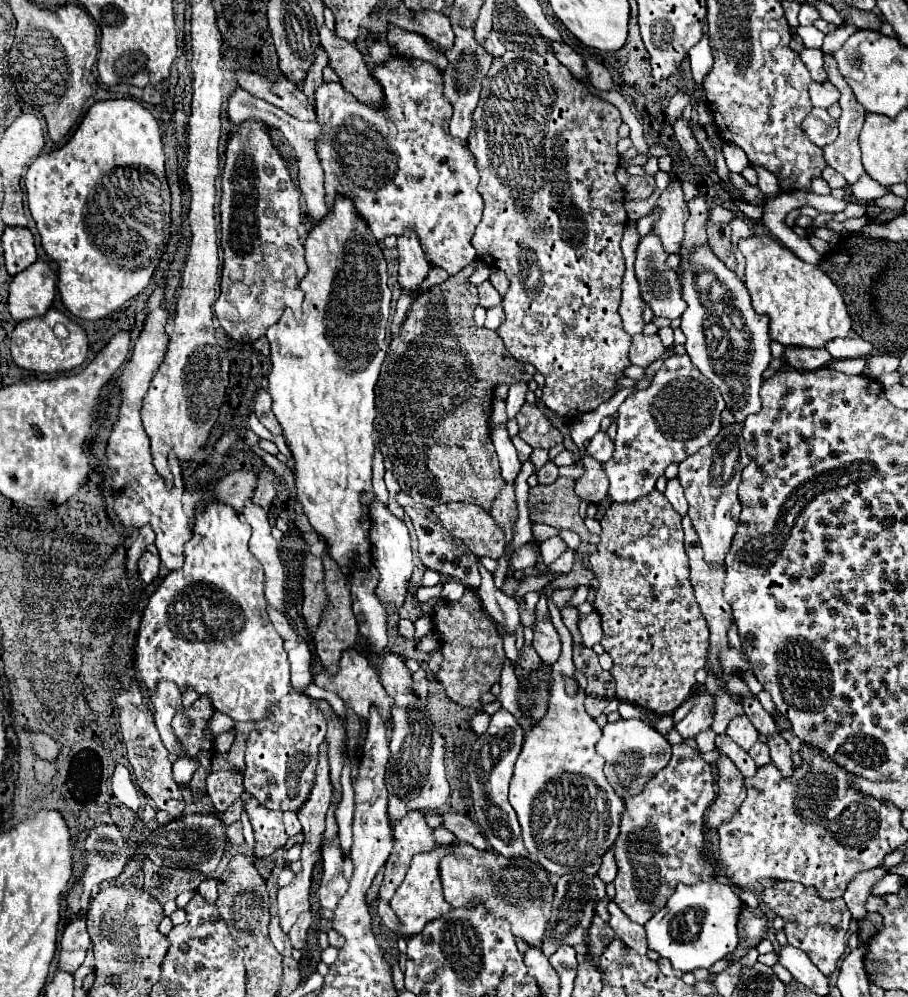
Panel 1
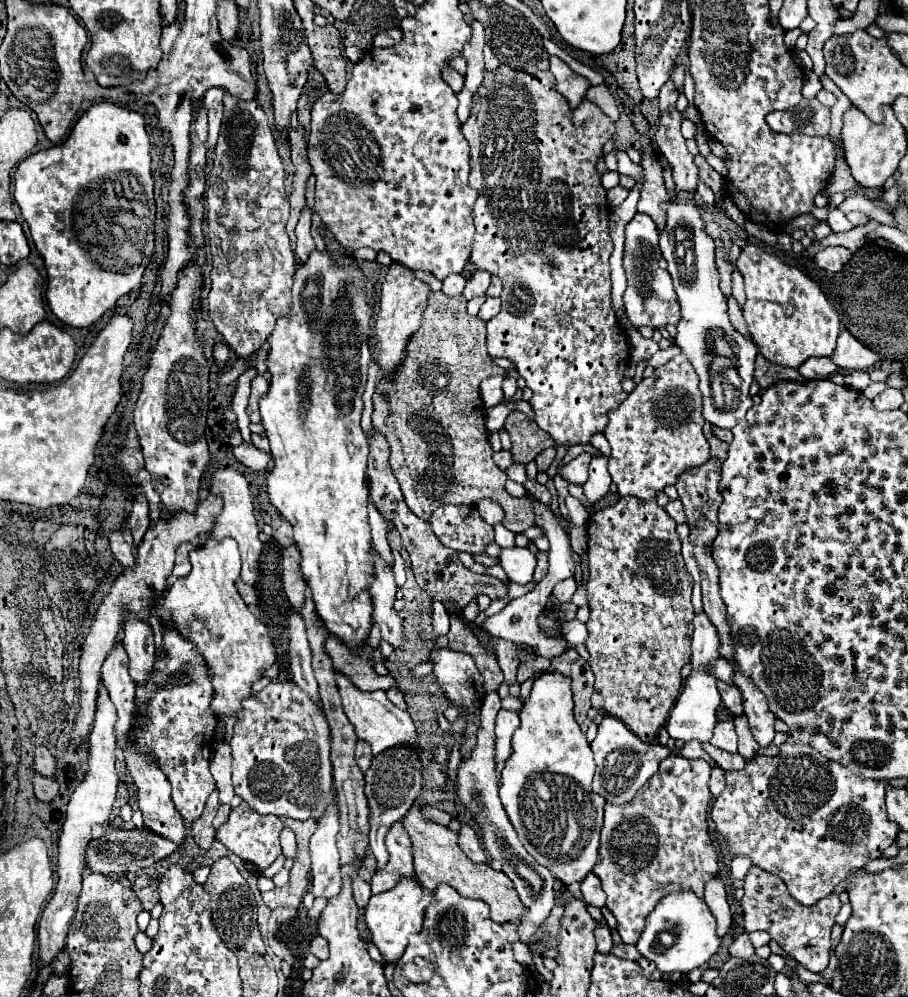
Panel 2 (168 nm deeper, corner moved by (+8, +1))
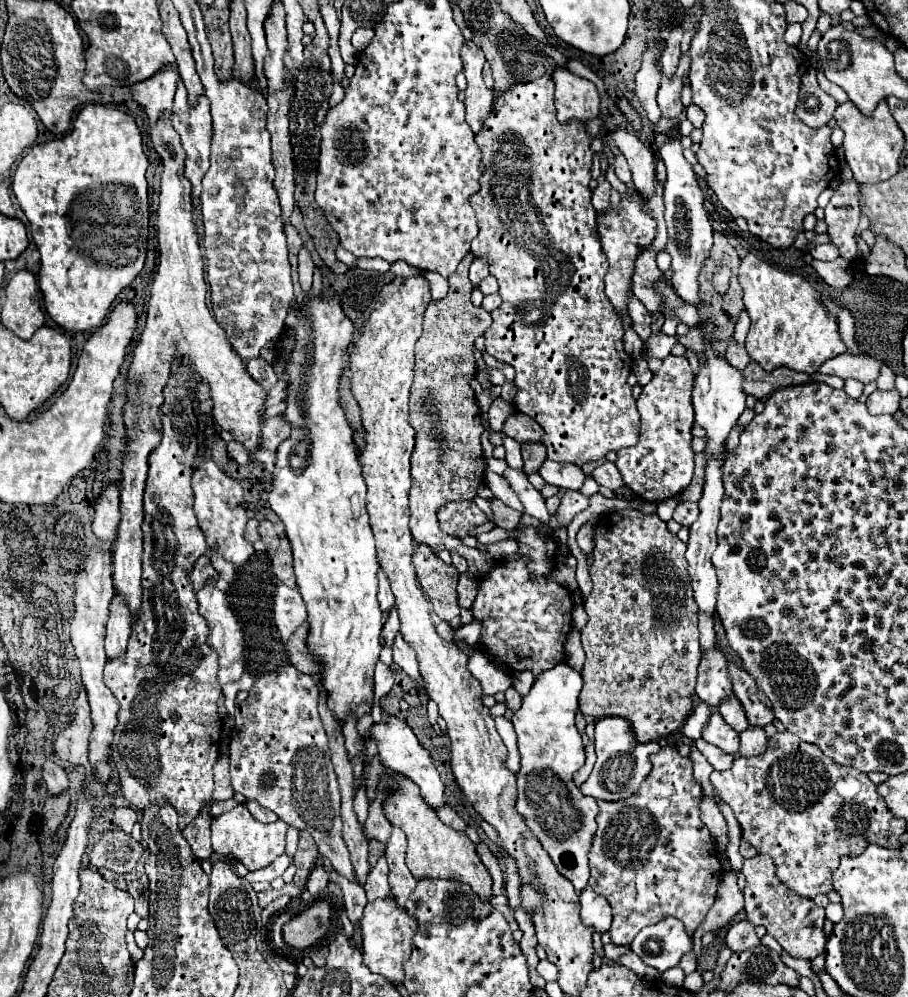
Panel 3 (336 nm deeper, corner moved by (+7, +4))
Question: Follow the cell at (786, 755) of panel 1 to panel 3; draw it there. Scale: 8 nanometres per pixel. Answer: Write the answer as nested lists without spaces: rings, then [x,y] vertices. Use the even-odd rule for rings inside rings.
[[[726,656],[726,662],[728,662],[728,670],[730,670],[734,696],[742,702],[750,726],[764,728],[764,726],[772,724],[774,710],[772,710],[772,704],[766,698],[766,694],[762,694],[762,690],[758,688],[754,678],[750,678],[750,674],[746,672],[746,668],[742,664],[730,660],[728,656]]]

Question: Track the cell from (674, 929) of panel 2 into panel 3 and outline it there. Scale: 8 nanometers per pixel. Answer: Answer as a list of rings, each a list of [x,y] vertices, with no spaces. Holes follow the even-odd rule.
[[[662,918],[658,924],[640,930],[630,948],[644,964],[664,972],[680,962],[692,950],[692,938],[678,918]]]

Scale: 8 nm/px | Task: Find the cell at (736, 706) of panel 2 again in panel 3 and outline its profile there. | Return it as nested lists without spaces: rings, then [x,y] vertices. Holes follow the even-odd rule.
[[[718,650],[702,654],[698,666],[696,696],[714,706],[714,710],[732,694],[732,682],[726,672],[726,658]]]

